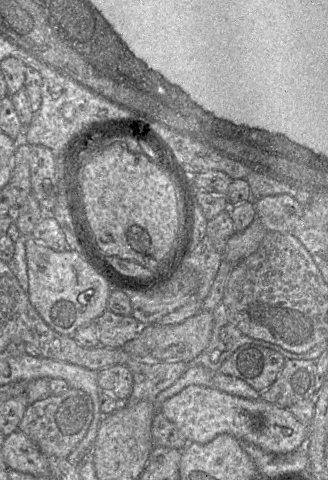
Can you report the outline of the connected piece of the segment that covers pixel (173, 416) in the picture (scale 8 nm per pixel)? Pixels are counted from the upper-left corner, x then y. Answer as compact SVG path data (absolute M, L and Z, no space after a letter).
M189 385L165 400L159 411L184 435L187 443L206 444L220 434L248 441L264 451L283 454L305 445L309 426L299 422L288 408L262 399L245 399L213 387Z

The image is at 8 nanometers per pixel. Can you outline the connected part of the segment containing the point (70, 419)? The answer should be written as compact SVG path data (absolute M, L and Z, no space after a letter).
M70 387L59 395L50 395L27 406L18 430L30 438L45 457L67 458L84 438L92 420L90 396Z

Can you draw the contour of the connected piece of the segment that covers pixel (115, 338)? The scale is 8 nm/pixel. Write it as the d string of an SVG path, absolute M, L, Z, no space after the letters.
M105 310L96 320L100 345L121 348L137 336L142 324L133 315L116 314Z

